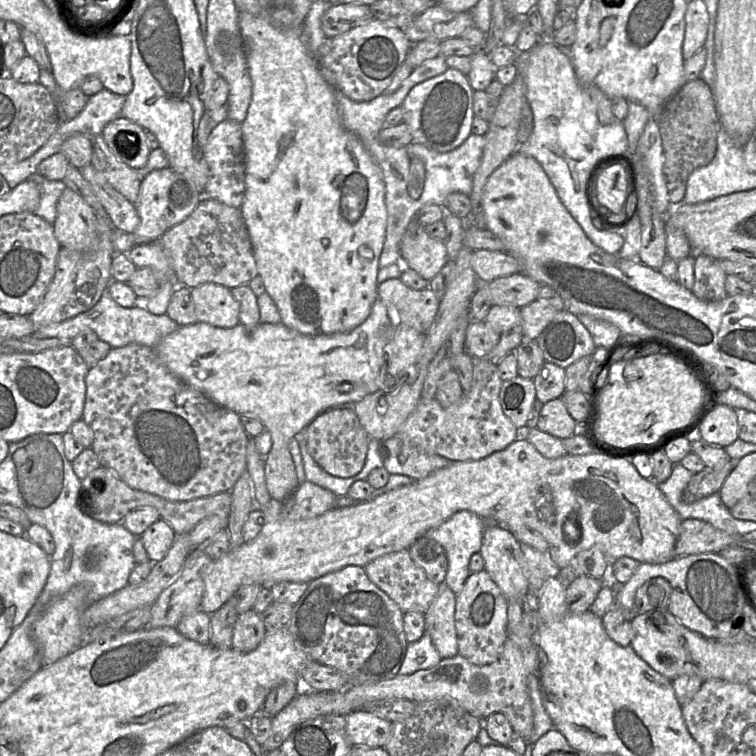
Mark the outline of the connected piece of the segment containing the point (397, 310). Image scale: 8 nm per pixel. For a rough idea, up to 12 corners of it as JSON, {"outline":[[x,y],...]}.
{"outline":[[400,278],[378,284],[378,299],[395,325],[427,332],[440,300]]}

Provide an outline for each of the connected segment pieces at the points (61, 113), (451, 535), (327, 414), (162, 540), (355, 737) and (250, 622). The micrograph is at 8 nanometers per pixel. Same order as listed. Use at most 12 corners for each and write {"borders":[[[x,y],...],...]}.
{"borders":[[[51,71],[39,83],[52,96],[59,122],[75,118],[88,96],[80,88],[60,90]],[[468,510],[424,536],[445,550],[444,583],[457,595],[471,574],[484,530],[501,526]],[[351,406],[321,412],[305,430],[327,473],[363,468],[369,436]],[[162,518],[139,536],[152,564],[166,556],[175,536]],[[365,710],[346,716],[353,746],[385,747],[392,723]],[[250,609],[234,625],[232,648],[250,652],[266,634],[261,615]]]}

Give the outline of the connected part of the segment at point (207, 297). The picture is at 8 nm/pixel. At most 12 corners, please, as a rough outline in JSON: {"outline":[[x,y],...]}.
{"outline":[[227,287],[191,289],[197,321],[239,324],[239,305]]}

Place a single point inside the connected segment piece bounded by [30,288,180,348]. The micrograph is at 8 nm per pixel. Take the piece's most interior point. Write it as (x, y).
(118, 326)

